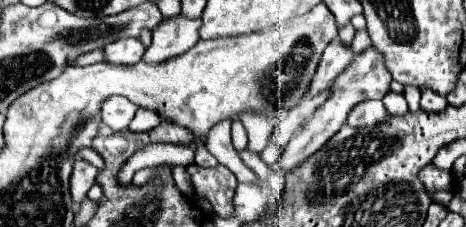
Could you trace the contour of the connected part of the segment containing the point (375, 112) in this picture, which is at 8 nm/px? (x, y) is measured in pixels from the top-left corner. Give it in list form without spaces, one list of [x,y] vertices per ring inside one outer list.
[[[365,100],[359,106],[355,106],[349,116],[347,116],[347,124],[355,126],[355,128],[363,128],[363,126],[375,126],[379,124],[383,118],[387,116],[387,110],[383,106],[381,100]]]

